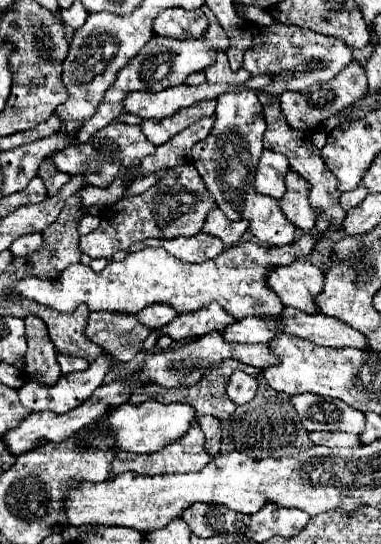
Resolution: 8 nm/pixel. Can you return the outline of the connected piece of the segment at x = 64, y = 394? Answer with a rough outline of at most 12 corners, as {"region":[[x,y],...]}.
{"region":[[110,355],[54,385],[26,381],[18,391],[30,411],[68,413],[112,369]]}

